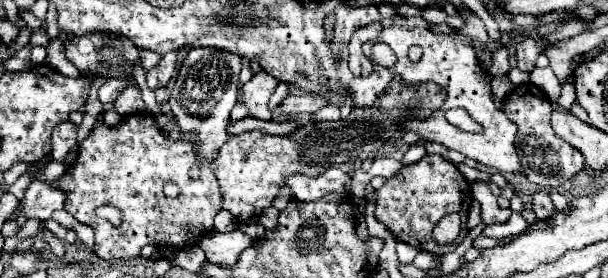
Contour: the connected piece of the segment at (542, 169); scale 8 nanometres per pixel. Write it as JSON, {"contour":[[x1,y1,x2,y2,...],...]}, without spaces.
{"contour":[[531,83,515,87,503,101,503,111,505,115,517,123,517,155,523,165,523,175,539,185,539,187,559,187,561,185,561,175,563,179,575,177,579,171,583,171,585,161,583,155,569,145,567,141,559,139,551,127,551,103,547,95]]}

